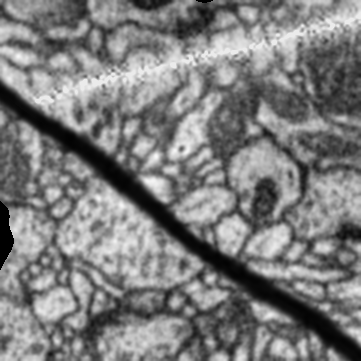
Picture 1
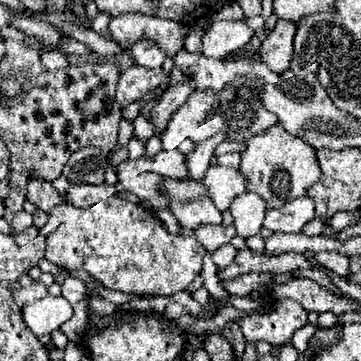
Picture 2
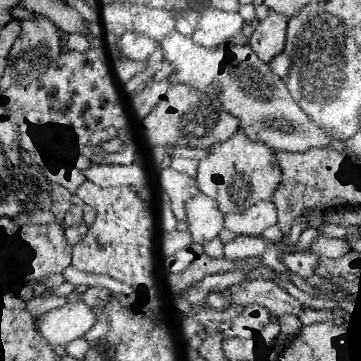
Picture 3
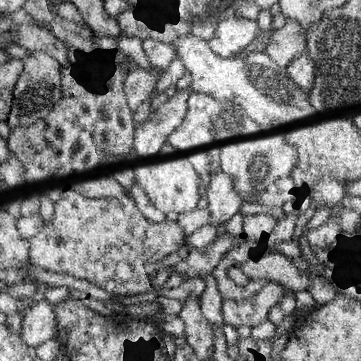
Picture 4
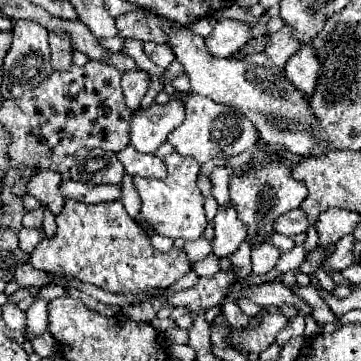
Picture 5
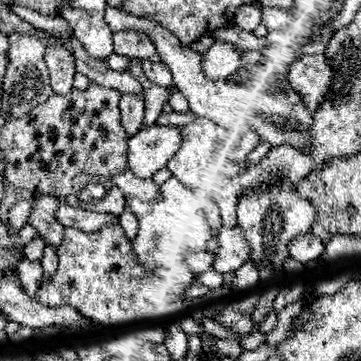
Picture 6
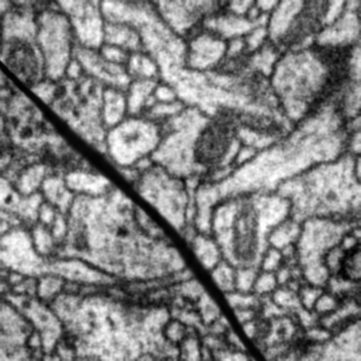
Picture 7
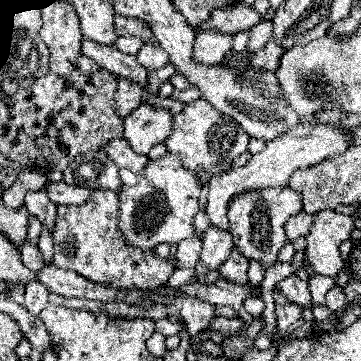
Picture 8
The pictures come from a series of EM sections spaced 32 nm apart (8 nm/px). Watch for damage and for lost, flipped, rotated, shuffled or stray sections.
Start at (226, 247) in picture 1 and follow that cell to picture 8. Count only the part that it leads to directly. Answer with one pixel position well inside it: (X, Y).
(218, 243)

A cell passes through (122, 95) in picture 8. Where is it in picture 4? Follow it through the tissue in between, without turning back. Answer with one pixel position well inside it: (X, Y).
(140, 83)

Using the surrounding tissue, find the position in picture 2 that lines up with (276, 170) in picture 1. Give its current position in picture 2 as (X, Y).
(290, 153)

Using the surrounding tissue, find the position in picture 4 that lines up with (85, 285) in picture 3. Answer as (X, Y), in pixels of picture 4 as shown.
(49, 284)

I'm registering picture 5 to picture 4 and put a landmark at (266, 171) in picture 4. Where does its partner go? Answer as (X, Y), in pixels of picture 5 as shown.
(275, 199)

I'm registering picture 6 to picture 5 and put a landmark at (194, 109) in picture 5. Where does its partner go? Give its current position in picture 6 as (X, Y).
(194, 130)

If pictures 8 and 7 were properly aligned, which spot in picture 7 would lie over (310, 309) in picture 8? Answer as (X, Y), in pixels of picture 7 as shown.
(299, 317)

